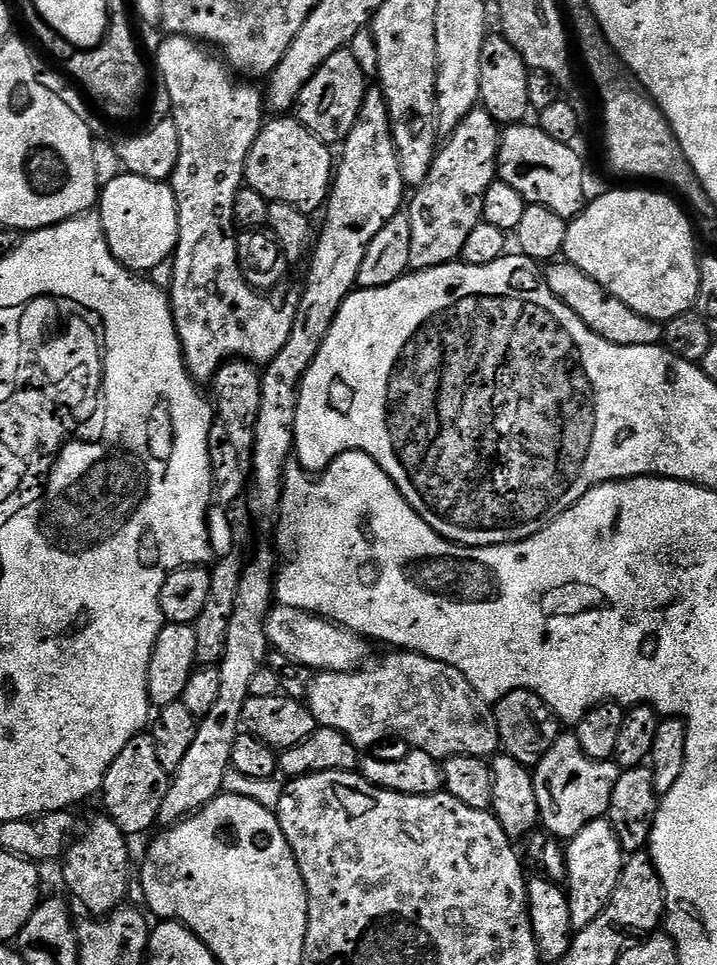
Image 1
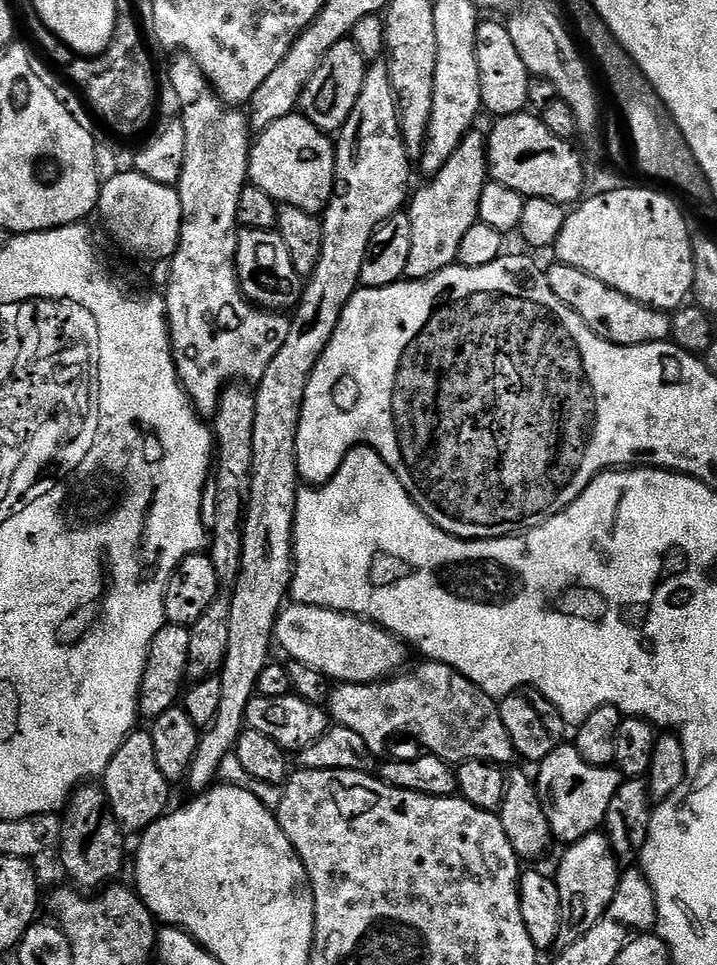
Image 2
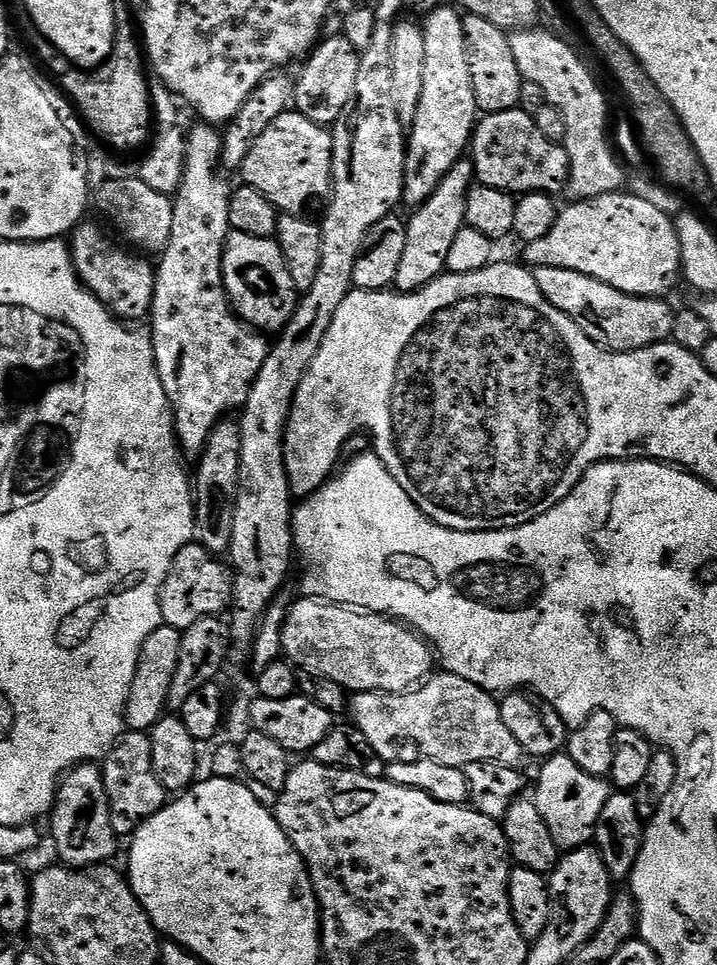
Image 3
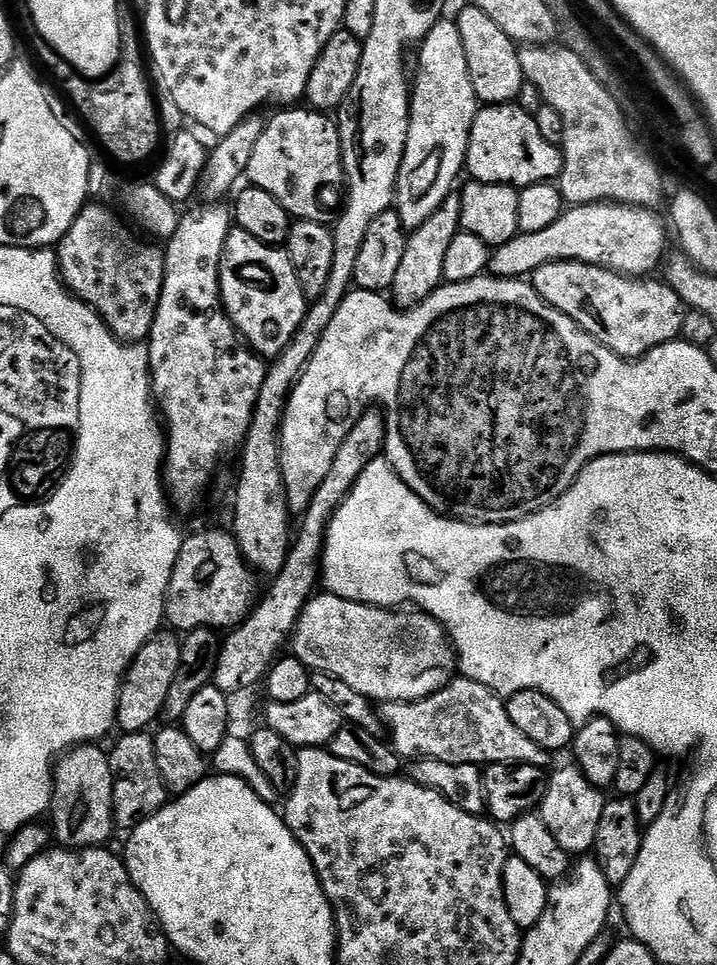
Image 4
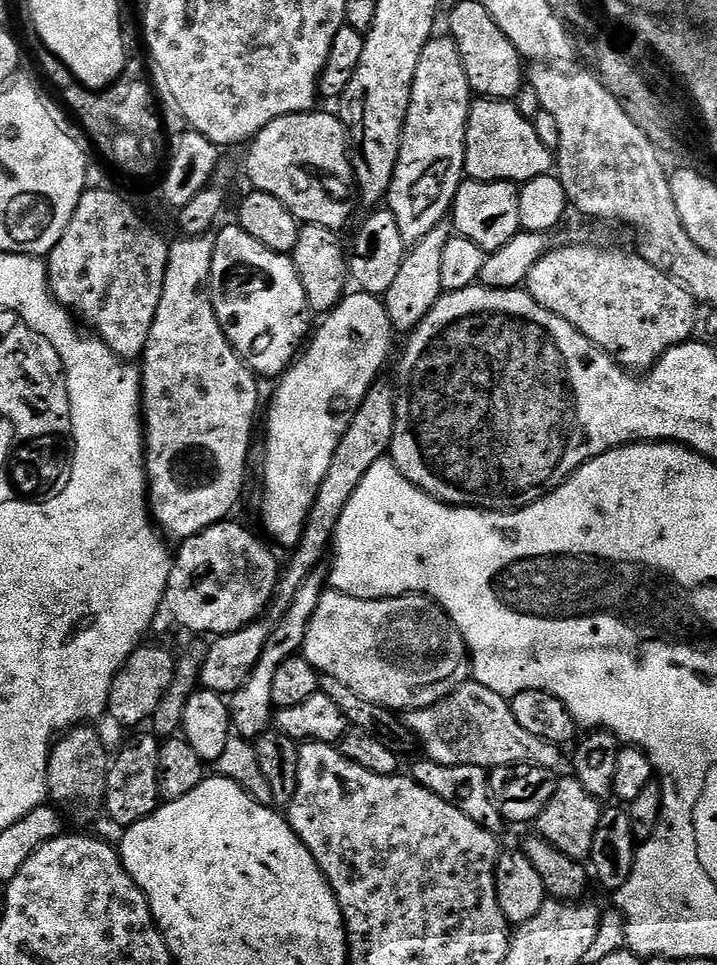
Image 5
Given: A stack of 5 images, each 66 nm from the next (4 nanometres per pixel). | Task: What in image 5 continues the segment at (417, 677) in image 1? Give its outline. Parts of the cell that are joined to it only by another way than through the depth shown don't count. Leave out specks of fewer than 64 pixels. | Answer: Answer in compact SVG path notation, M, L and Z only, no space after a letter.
M467 683L441 695L430 707L407 713L407 728L419 747L424 747L427 759L442 766L478 766L485 770L511 764L559 769L561 745L546 742L546 738L537 738L530 730L518 726L518 718L514 718L512 705L505 697L481 684Z

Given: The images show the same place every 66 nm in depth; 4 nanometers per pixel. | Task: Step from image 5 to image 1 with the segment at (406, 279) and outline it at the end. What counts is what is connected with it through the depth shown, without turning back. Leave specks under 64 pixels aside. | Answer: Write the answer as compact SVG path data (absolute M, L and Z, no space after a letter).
M477 106L443 141L442 147L432 160L430 174L426 174L426 182L411 193L406 204L410 218L410 269L437 268L443 264L451 264L460 260L462 246L466 246L466 238L470 238L470 230L482 223L486 190L498 178L496 156L500 153L501 125L482 106Z

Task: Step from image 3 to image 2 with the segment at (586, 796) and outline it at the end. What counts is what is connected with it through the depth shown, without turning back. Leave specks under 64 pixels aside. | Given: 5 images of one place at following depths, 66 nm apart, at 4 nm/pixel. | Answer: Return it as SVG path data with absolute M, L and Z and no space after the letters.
M565 742L550 753L546 759L539 761L540 773L535 773L536 792L550 822L550 830L561 845L567 846L586 838L586 834L601 831L606 810L610 810L610 798L618 790L622 777L615 767L599 768L590 766L578 754L575 743Z

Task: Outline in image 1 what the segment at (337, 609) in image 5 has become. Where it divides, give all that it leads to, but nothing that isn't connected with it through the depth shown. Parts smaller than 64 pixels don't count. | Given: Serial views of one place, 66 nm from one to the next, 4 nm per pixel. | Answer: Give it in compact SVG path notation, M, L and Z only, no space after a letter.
M285 604L273 607L266 618L266 634L269 645L276 648L285 657L285 661L293 664L301 664L321 672L354 672L357 671L369 659L369 641L352 632L348 628L342 628L331 620L324 619L311 612L304 612L301 608L291 608Z

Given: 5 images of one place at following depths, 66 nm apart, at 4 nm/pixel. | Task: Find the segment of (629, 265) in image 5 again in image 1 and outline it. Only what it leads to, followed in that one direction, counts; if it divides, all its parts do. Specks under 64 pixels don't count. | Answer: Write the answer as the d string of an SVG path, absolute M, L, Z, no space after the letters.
M567 262L549 263L546 279L554 295L570 306L570 310L574 310L574 314L578 314L578 318L582 318L582 322L594 330L594 334L606 338L606 342L614 342L618 346L650 346L663 341L664 330L657 321L647 320L642 314L630 310L626 302L618 302L618 298L611 296L606 289L598 286L598 282L594 282L574 265Z

